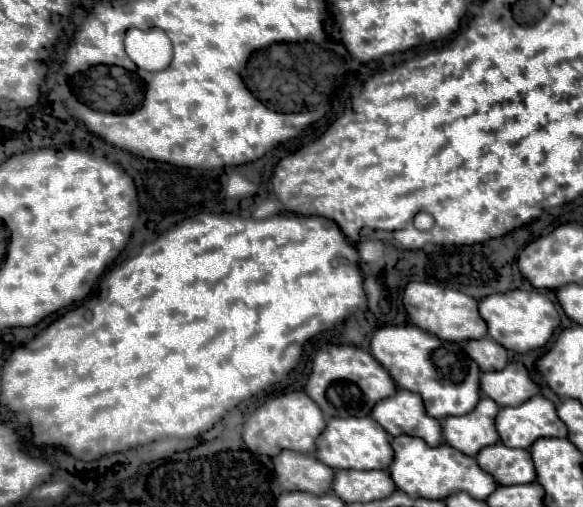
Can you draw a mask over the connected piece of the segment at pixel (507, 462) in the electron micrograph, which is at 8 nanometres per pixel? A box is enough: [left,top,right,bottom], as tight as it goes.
[477,442,537,486]

